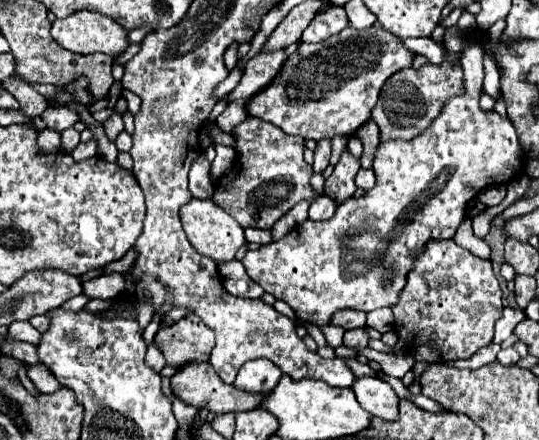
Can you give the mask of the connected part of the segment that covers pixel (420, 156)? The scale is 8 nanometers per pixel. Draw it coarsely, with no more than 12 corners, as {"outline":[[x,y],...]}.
{"outline":[[467,93],[379,145],[377,185],[245,255],[301,321],[395,305],[433,237],[521,171],[513,123]]}

